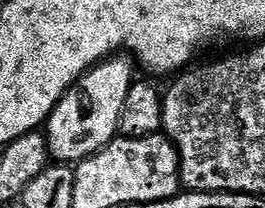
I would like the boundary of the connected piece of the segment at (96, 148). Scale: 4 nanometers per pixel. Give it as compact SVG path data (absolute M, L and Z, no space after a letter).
M129 57L102 59L96 67L86 71L68 93L53 106L43 127L45 139L49 142L50 156L58 164L76 165L82 159L89 159L99 153L119 135L119 116L127 93L135 81L134 60Z

